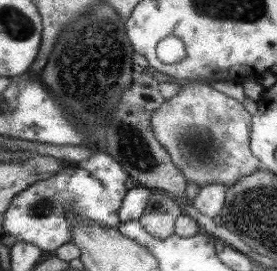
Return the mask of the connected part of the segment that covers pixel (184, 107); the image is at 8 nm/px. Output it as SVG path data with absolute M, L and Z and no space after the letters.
M189 82L179 85L179 94L169 98L152 115L152 130L156 139L171 155L172 161L184 174L184 178L199 186L225 185L231 186L237 180L255 174L260 169L260 159L249 150L249 134L252 134L251 114L233 100L233 96L225 95L217 91L211 84L201 82Z

